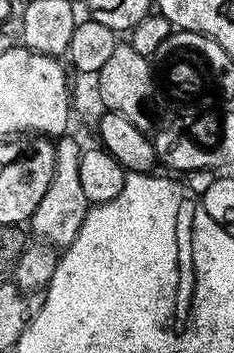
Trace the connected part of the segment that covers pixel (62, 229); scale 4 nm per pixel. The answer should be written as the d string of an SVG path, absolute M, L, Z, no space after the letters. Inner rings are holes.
M72 134L56 137L53 149L55 150L55 170L51 174L51 186L47 186L47 194L43 194L43 202L35 206L33 215L29 217L28 227L33 227L33 232L38 241L44 242L54 249L64 250L71 242L75 242L75 234L79 234L79 226L83 226L83 218L91 207L87 194L83 194L83 185L79 178L79 158L83 151L80 144Z

